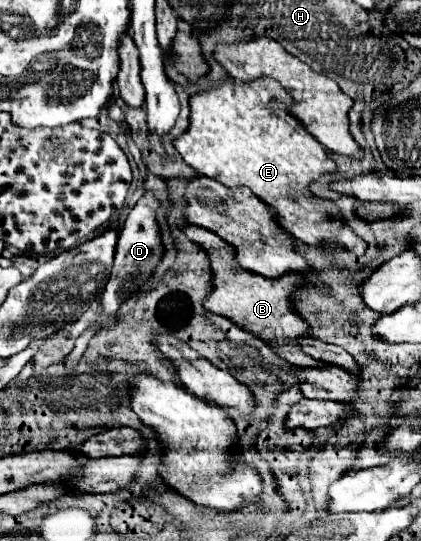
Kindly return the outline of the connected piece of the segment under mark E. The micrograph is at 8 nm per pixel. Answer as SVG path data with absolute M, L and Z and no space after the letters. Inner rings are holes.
M228 77L216 81L212 89L192 93L188 103L190 125L172 145L194 171L216 177L216 181L234 189L248 187L252 195L270 207L274 221L304 243L316 245L320 239L332 237L350 253L358 257L364 255L366 243L350 229L342 227L338 219L328 219L322 213L320 201L306 195L310 181L334 171L334 161L330 161L326 149L314 137L308 137L304 127L292 119L288 113L292 99L284 93L280 83L272 77L258 77L246 83ZM272 95L280 99L278 105L270 103Z

